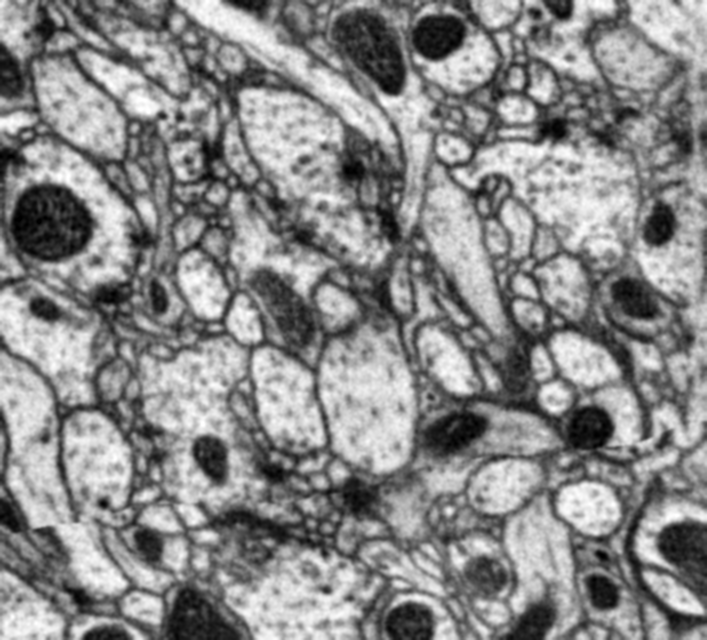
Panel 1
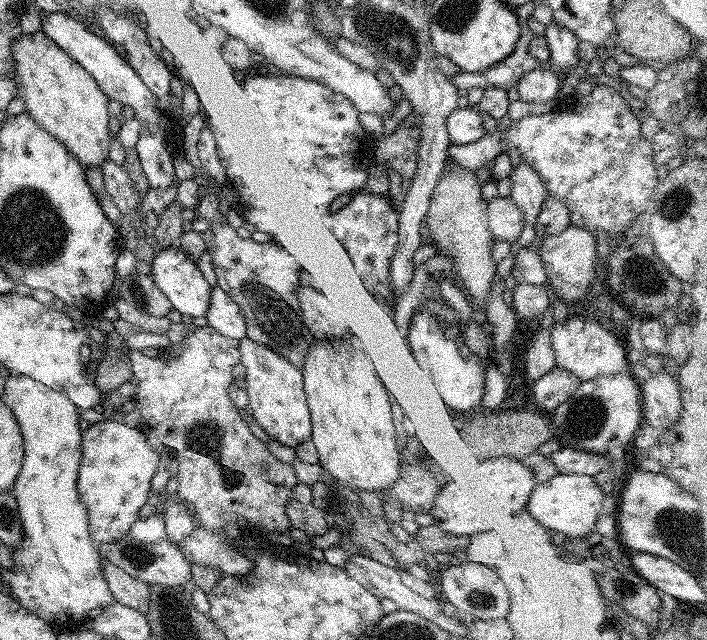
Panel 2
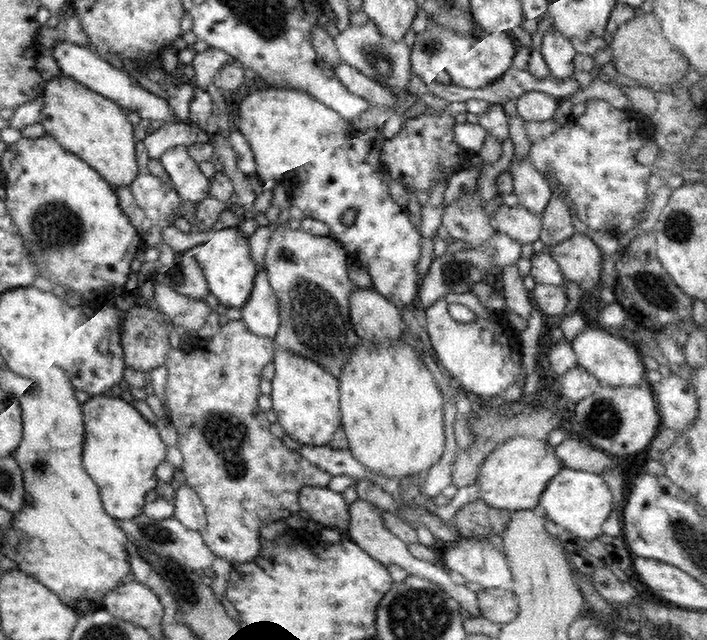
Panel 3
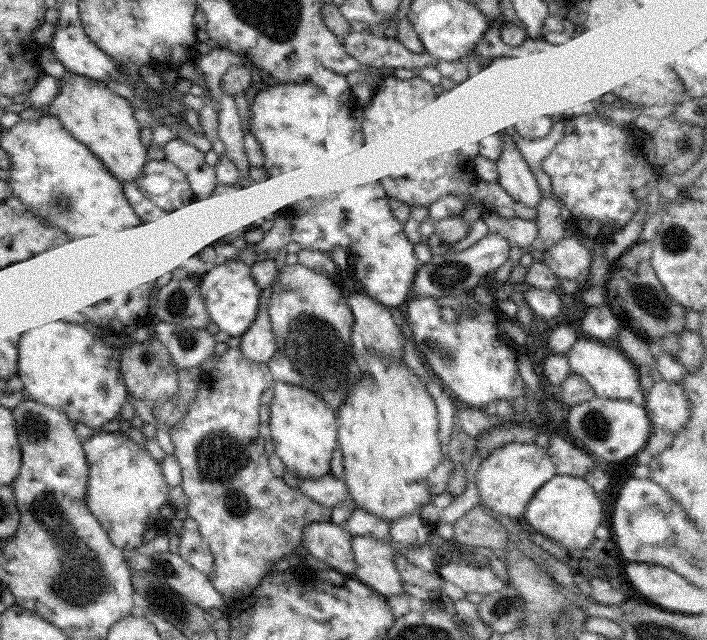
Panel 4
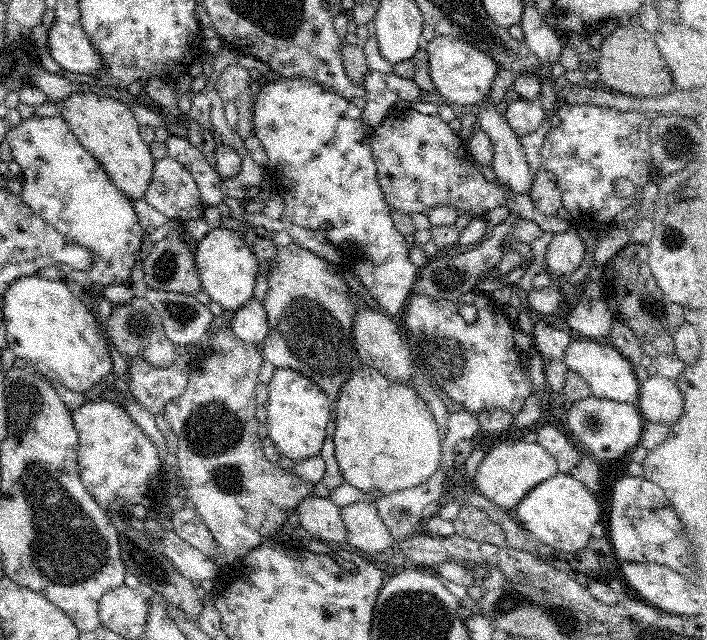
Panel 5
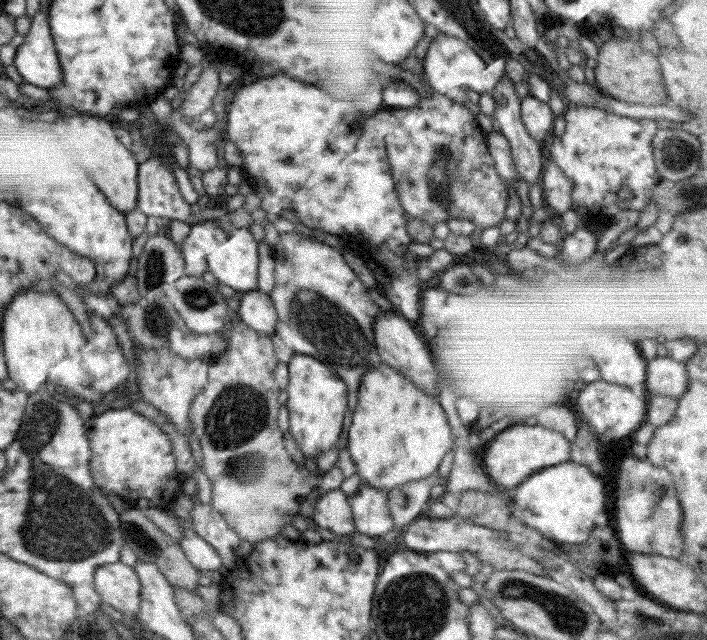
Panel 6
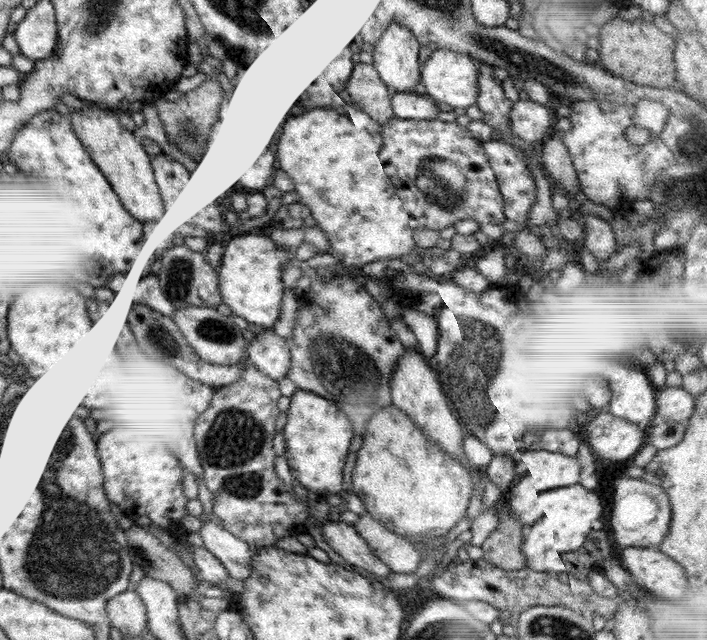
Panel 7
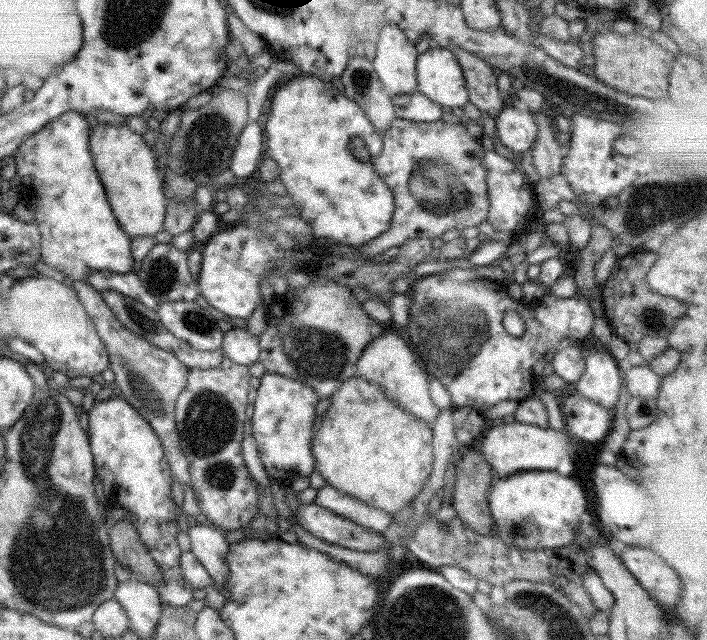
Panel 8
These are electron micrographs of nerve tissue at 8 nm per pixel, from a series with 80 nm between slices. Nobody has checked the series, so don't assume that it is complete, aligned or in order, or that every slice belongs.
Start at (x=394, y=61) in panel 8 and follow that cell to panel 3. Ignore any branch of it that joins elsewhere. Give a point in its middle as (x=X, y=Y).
(x=387, y=3)

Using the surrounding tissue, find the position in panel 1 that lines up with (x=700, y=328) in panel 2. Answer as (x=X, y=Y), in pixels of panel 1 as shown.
(x=696, y=349)

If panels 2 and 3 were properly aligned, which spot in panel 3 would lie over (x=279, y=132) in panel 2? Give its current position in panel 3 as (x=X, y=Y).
(x=273, y=152)

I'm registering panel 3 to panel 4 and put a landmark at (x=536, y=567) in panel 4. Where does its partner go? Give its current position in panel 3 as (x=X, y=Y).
(x=542, y=558)

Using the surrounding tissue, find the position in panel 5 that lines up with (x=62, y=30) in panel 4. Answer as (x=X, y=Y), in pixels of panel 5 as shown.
(x=64, y=30)

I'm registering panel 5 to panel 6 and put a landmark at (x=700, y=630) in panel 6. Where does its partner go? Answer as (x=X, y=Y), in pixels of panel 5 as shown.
(x=691, y=632)

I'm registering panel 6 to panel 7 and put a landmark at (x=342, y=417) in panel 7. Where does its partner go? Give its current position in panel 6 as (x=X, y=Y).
(x=339, y=382)

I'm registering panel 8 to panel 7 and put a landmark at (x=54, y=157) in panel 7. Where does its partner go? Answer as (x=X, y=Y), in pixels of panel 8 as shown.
(x=55, y=162)

